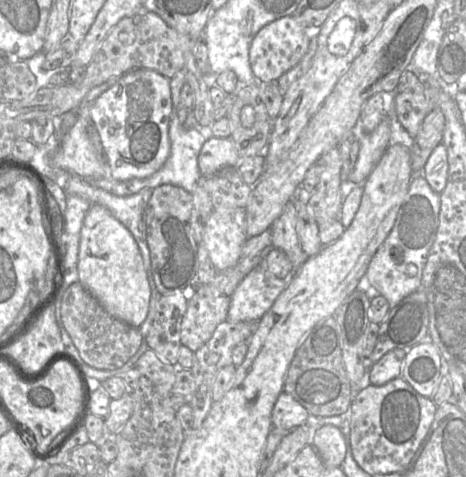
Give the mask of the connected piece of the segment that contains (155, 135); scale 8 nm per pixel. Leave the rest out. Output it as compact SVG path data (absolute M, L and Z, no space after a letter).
M128 69L119 81L98 96L89 110L104 150L108 175L115 180L146 178L170 155L169 123L173 113L170 79L149 69Z

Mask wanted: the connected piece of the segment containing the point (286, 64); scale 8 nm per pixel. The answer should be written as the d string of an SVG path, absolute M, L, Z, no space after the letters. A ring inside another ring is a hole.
M293 15L279 18L264 26L253 38L249 48L249 63L257 81L260 83L276 82L284 73L296 66L308 51L310 37L306 33L308 28Z

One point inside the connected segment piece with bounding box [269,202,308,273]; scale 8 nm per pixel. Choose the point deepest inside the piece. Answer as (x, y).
(283, 230)

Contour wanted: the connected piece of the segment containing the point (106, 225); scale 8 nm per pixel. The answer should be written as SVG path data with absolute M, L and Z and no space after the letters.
M90 205L84 217L77 270L79 282L111 316L133 327L146 320L152 290L141 252L132 233L101 205Z

